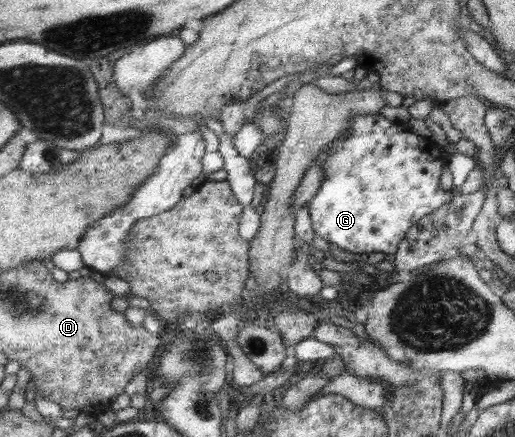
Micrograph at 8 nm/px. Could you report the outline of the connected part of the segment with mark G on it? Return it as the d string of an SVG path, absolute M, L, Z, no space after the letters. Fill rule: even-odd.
M380 114L356 115L349 119L347 126L342 137L329 144L326 156L316 156L315 161L322 165L324 179L308 202L312 231L318 237L337 245L338 249L350 253L394 254L398 242L404 239L410 226L452 199L450 191L442 193L438 187L438 177L444 167L442 153L432 143L432 139L422 139L422 136L402 129L398 131L394 123Z

